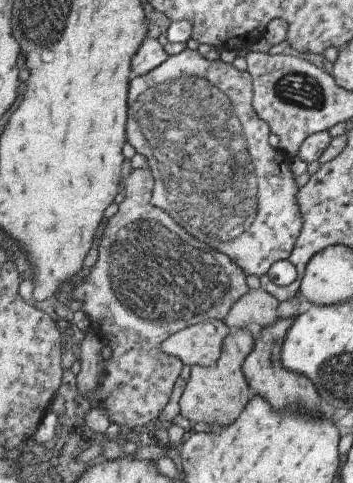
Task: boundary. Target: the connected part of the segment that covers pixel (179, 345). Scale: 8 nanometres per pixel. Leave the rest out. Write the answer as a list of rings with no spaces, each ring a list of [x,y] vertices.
[[[206,320],[202,323],[195,323],[194,325],[185,327],[179,332],[176,332],[164,342],[165,352],[171,356],[180,358],[185,366],[213,366],[217,359],[221,356],[224,341],[231,334],[232,330],[220,320]]]

